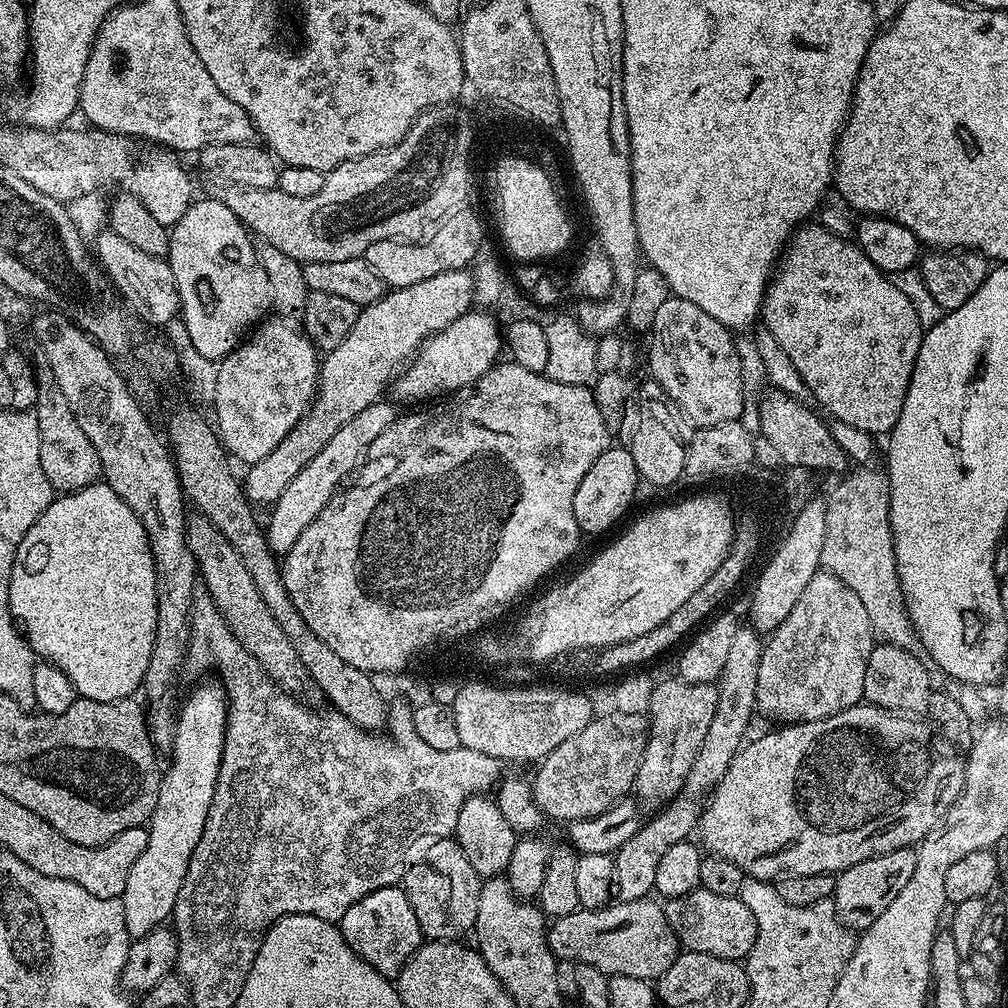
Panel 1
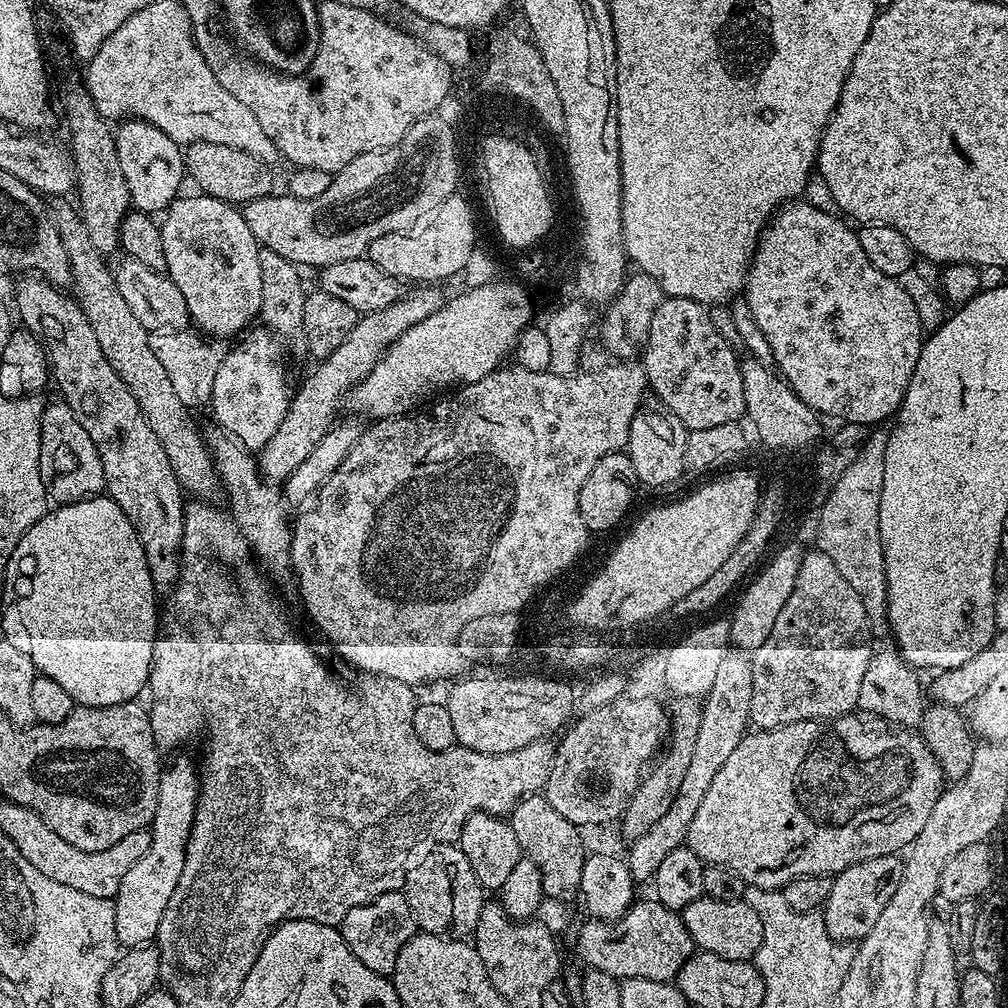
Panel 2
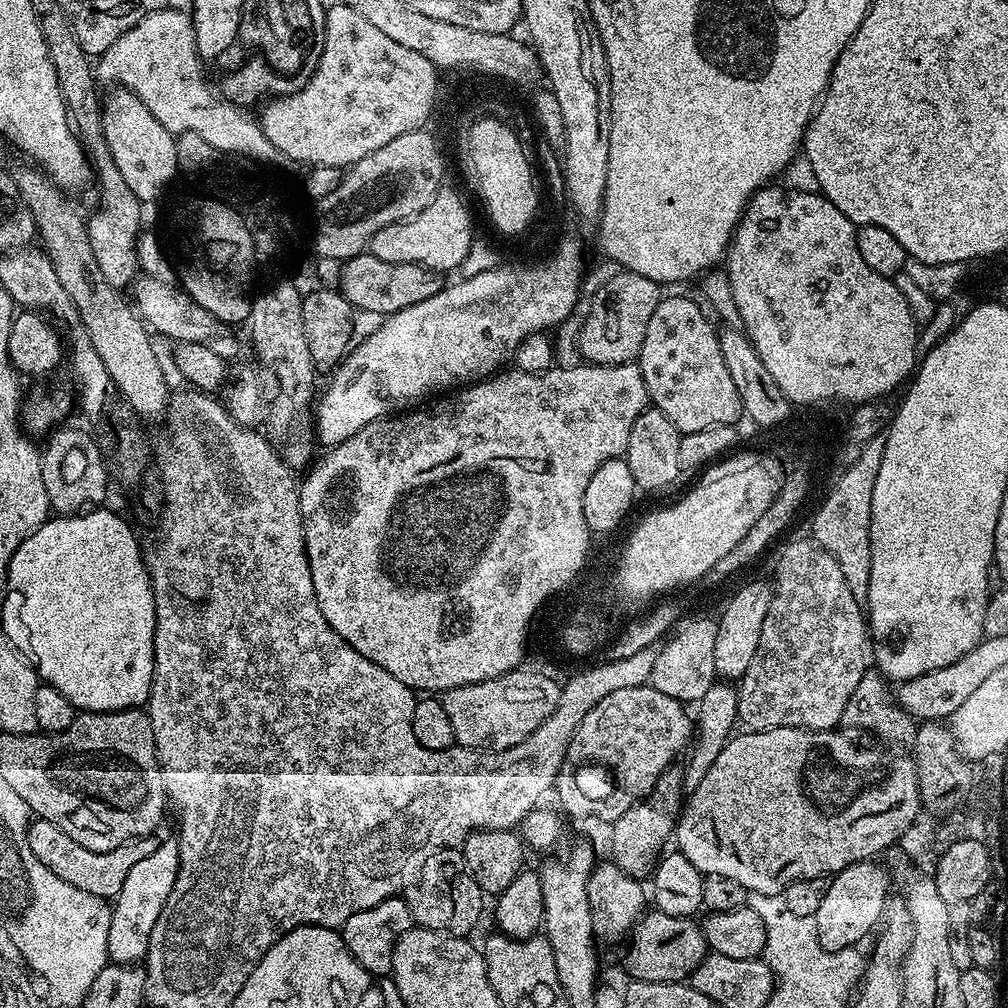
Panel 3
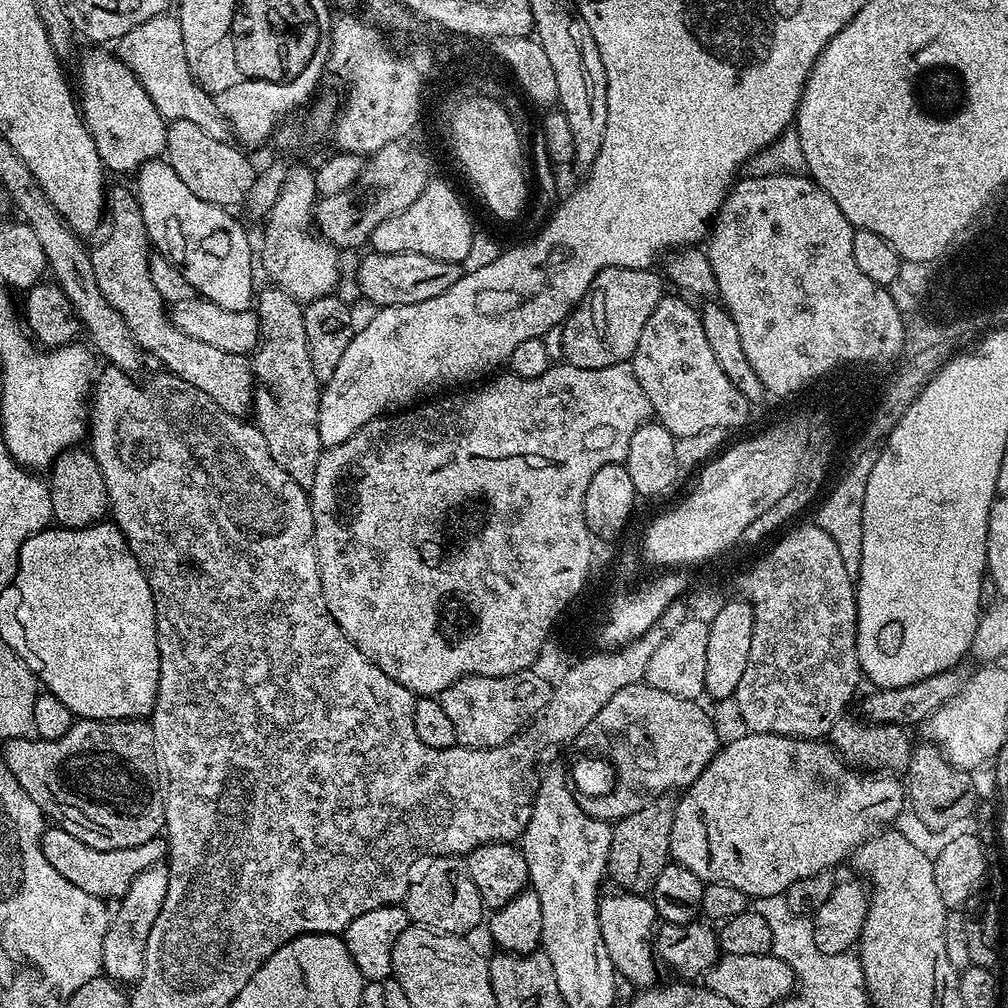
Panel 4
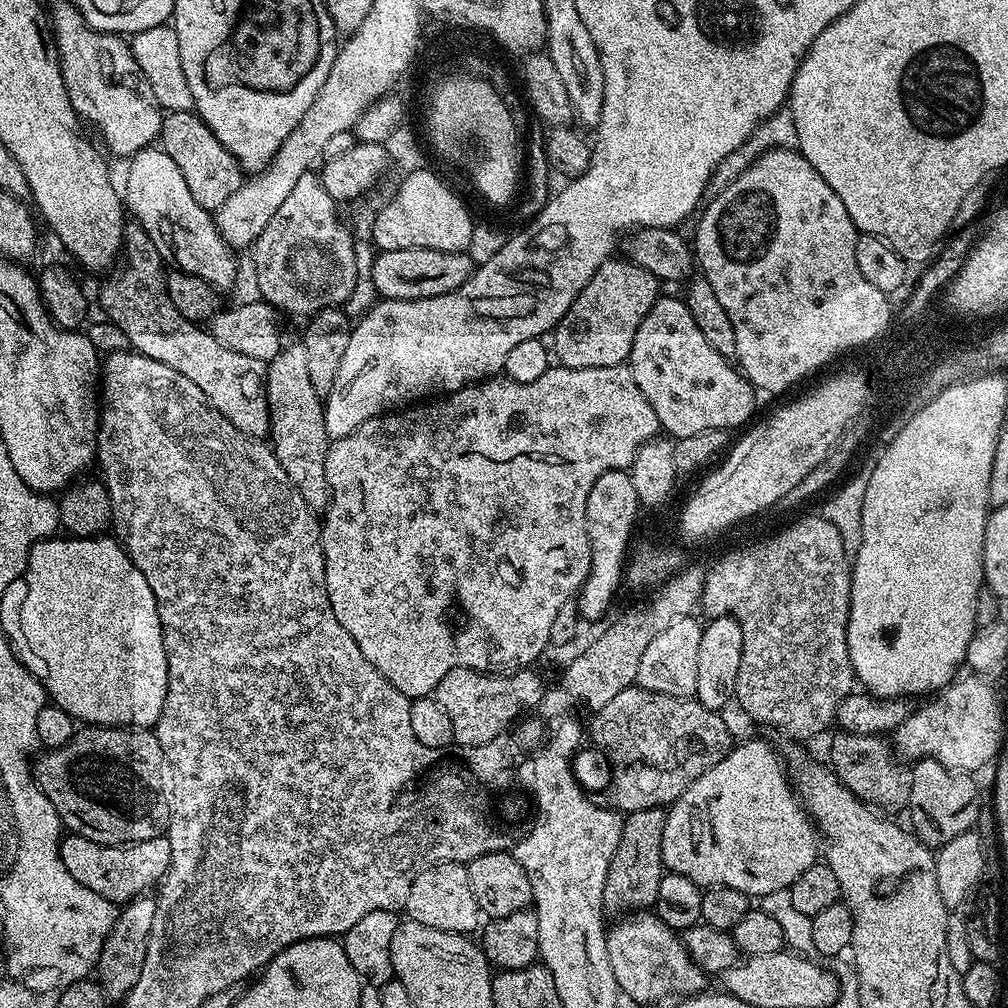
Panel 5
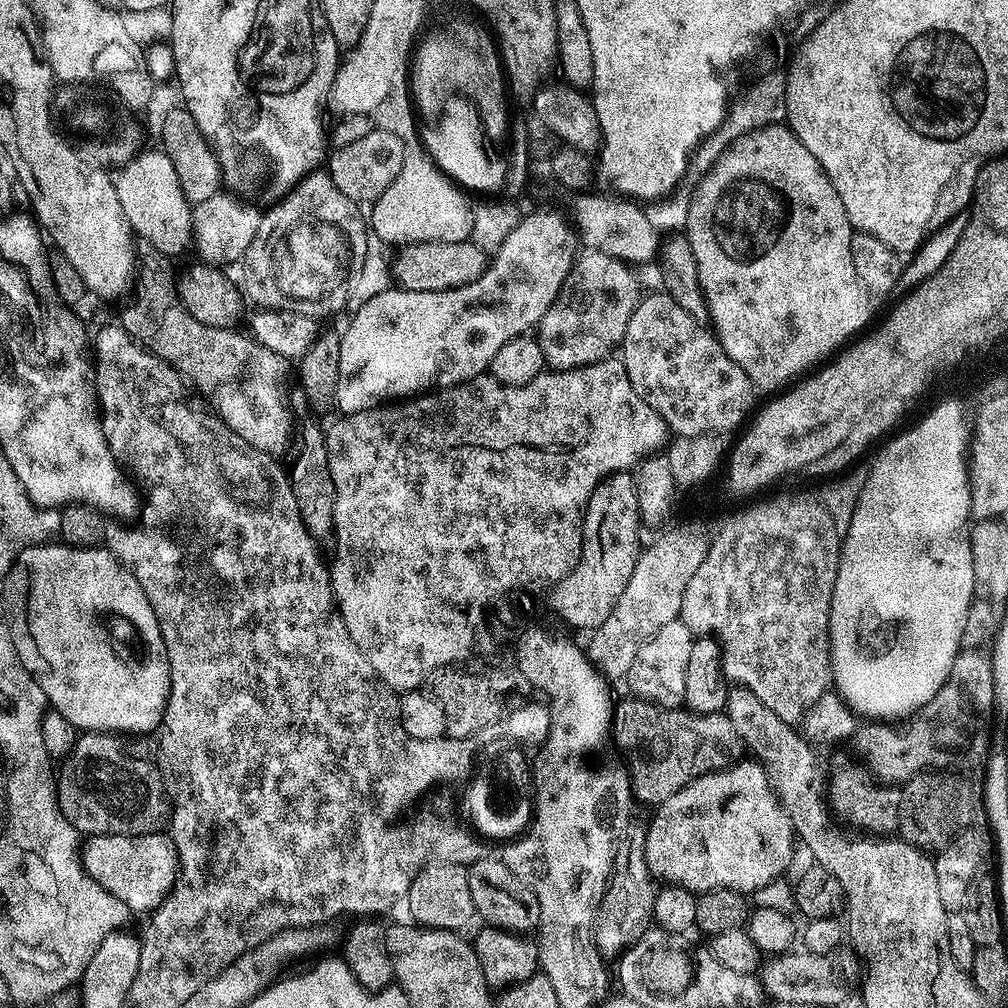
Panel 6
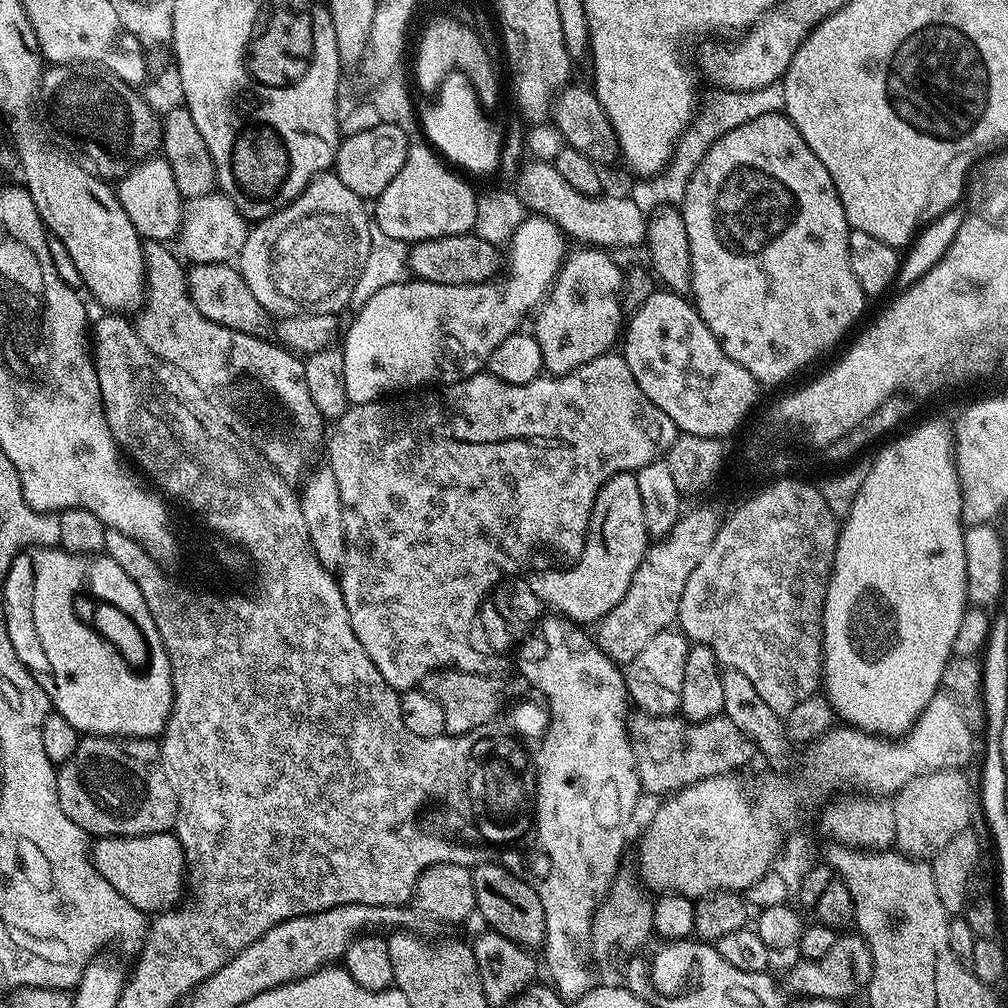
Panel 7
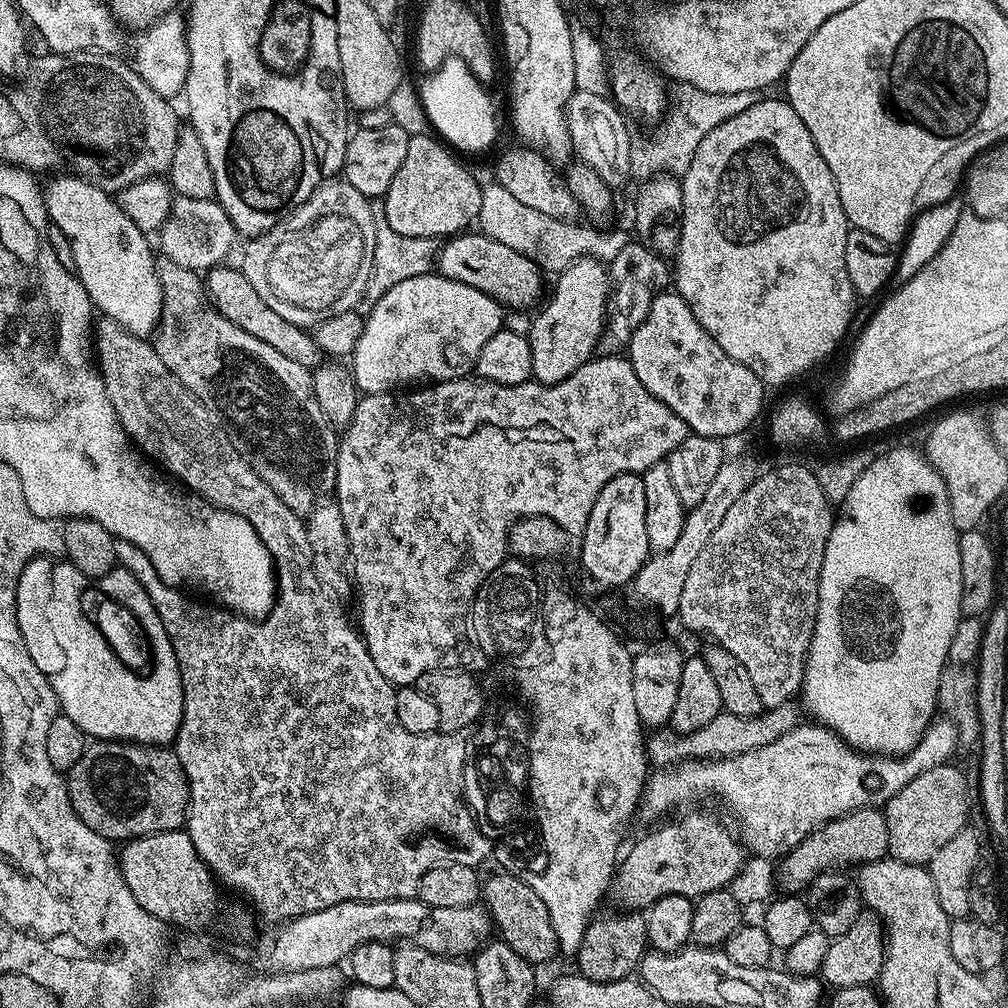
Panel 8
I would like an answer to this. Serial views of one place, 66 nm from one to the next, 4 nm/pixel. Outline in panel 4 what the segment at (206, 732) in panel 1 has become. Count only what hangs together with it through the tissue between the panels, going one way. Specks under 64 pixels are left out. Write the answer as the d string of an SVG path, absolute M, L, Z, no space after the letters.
M163 863L142 870L134 882L130 882L130 890L119 897L120 904L111 913L108 929L102 938L103 975L110 980L135 985L142 978L142 966L146 958L146 938L150 938L150 930L154 927L154 918L158 918L158 910L162 910L162 902L166 902L166 886L168 885L168 869Z

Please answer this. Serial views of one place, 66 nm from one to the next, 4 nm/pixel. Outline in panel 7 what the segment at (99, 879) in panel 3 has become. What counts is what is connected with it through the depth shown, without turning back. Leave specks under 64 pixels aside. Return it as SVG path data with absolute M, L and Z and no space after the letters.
M172 832L149 836L102 836L91 845L90 859L98 874L145 914L159 914L179 903L186 892L184 848Z

